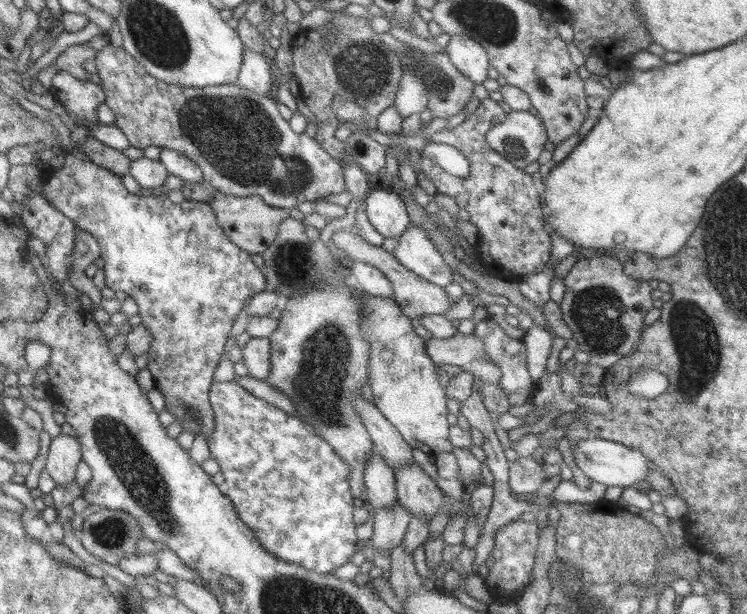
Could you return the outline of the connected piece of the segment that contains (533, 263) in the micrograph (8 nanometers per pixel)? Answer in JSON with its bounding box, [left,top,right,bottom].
[386,97,550,279]

